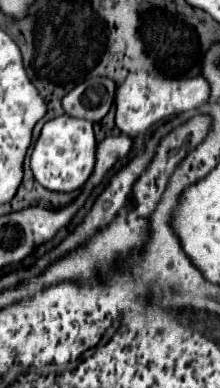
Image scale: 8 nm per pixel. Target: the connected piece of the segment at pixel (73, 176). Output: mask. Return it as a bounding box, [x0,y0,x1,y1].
[30,115,96,191]

